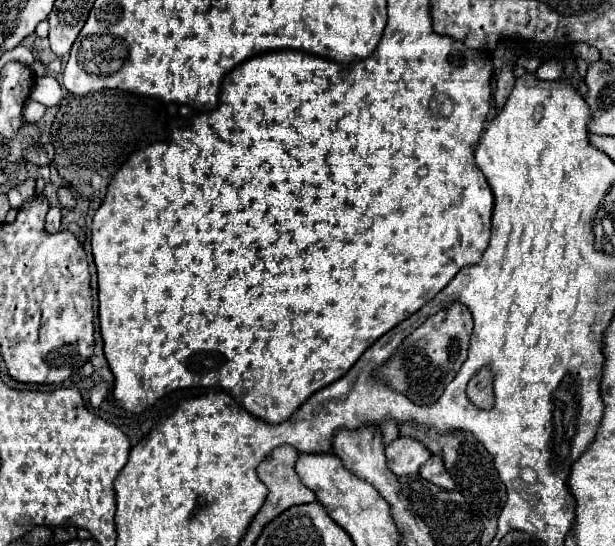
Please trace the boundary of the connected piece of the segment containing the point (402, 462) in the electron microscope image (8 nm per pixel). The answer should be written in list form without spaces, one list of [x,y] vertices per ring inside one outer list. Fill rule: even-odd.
[[[399,436],[387,446],[387,466],[397,476],[409,476],[417,474],[419,468],[427,462],[429,450],[415,438]]]

